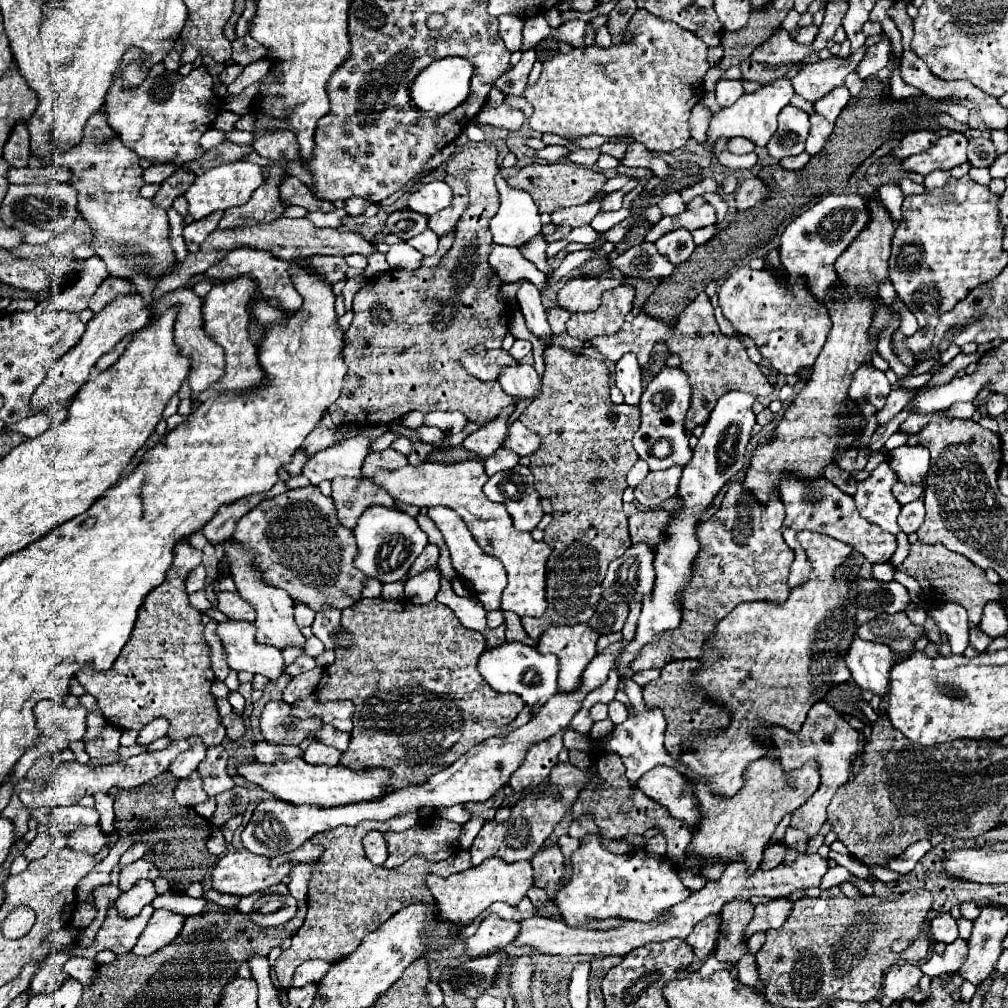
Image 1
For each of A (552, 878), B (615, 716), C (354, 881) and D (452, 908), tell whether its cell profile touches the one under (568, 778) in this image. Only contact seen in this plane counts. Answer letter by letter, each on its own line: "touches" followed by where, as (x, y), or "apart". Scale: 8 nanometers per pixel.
A: touches (536, 853)
B: apart
C: touches (470, 856)
D: touches (501, 859)

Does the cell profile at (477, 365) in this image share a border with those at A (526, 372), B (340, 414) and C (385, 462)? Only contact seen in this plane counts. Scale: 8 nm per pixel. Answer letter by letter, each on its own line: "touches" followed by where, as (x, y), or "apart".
A: touches (505, 368)
B: touches (473, 375)
C: apart

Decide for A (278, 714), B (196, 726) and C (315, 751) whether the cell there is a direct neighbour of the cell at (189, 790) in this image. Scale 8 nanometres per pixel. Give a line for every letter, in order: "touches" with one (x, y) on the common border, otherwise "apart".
A: apart
B: apart
C: apart

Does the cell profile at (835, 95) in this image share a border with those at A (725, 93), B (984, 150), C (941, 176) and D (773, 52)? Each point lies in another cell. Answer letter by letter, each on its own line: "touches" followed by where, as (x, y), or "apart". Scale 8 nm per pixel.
A: apart
B: apart
C: apart
D: apart

